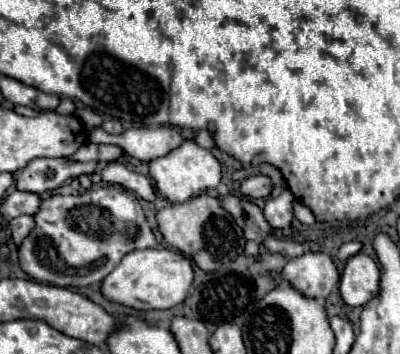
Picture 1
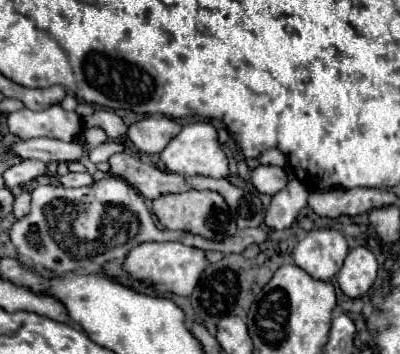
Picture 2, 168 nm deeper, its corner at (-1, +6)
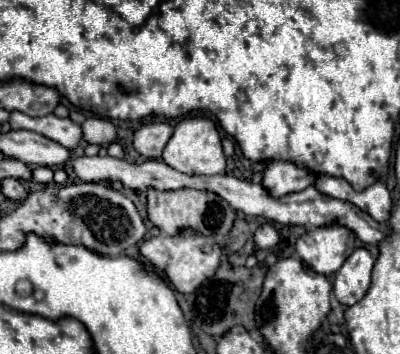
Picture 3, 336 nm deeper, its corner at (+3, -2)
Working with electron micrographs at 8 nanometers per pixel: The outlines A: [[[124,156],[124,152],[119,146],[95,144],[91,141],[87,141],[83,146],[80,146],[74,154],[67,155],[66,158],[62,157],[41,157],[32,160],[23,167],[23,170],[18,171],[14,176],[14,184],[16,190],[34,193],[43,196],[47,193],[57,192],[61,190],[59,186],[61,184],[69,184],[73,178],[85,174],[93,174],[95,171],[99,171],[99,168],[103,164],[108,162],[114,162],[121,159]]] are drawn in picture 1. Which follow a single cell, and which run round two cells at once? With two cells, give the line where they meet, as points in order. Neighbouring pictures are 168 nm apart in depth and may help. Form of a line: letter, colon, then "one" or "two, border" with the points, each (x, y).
A: two, border (66, 157), (72, 161), (95, 160), (101, 165)

